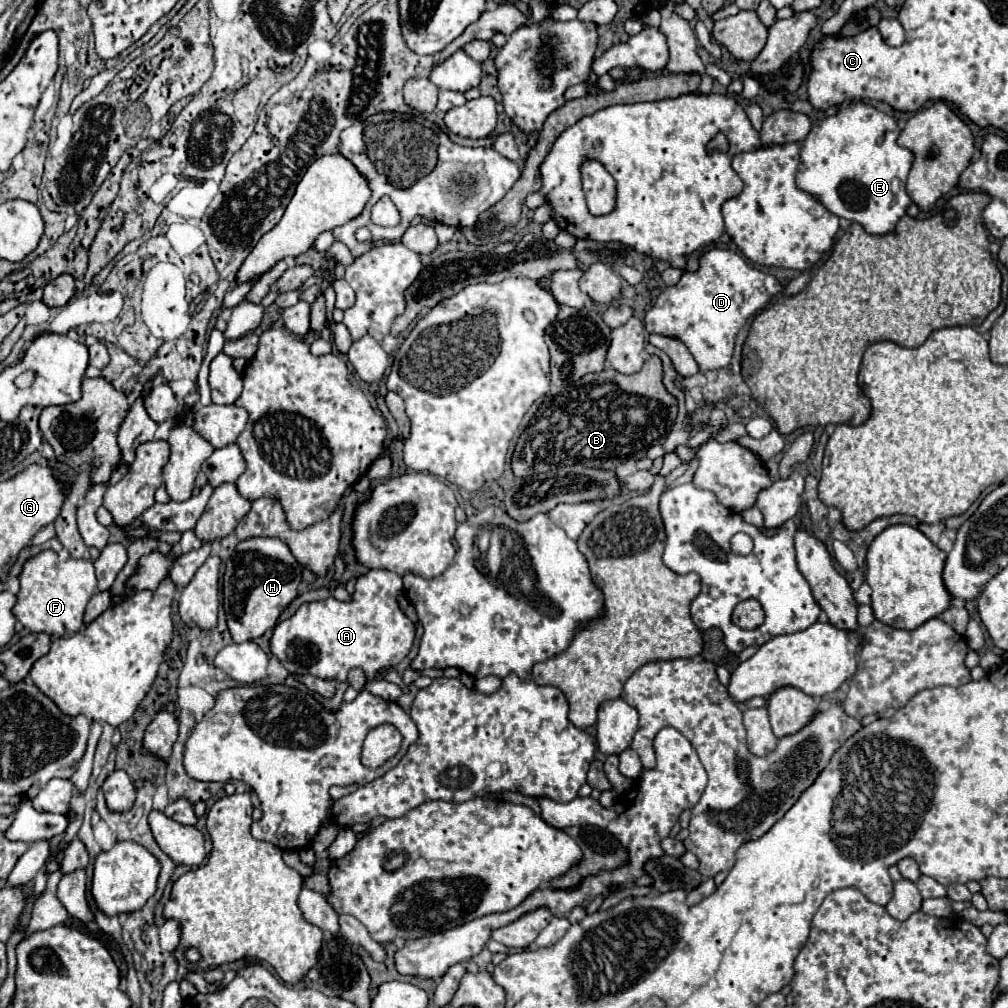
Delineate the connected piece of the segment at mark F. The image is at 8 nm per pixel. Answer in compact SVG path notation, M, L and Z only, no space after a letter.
M42 550L24 562L18 578L20 592L12 612L16 620L20 620L30 632L46 632L66 638L82 628L84 608L96 590L92 560L68 558L62 562L54 550Z

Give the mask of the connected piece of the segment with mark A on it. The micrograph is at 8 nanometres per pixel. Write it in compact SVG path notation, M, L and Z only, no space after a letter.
M382 568L370 570L368 574L358 578L352 602L340 602L334 596L330 596L320 602L302 604L292 618L280 622L274 628L270 650L290 674L312 674L318 678L334 678L338 682L344 682L352 668L362 668L368 680L374 680L374 676L380 670L396 666L412 648L414 624L402 614L402 610L396 604L396 596L400 592L402 592L402 578L396 572Z

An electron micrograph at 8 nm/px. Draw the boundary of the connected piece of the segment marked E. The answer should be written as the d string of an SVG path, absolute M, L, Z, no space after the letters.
M854 102L838 114L828 116L812 124L810 134L802 142L800 166L796 172L796 186L812 196L816 196L832 214L858 222L870 234L888 234L896 228L898 220L906 214L906 208L912 204L912 198L906 192L906 178L914 162L914 154L908 148L898 146L900 128L896 120L874 108L868 102Z

